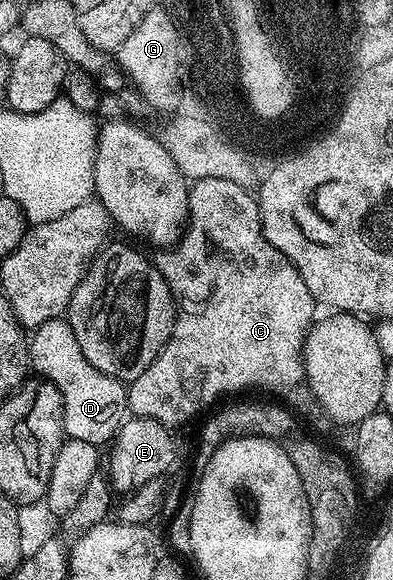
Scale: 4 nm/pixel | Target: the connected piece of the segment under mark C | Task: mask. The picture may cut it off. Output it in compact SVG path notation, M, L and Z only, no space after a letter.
M195 179L188 192L188 220L184 232L180 236L178 248L160 248L155 253L157 254L156 258L154 257L154 265L166 280L172 297L176 299L178 313L172 334L160 355L152 361L150 368L146 368L146 372L142 372L142 376L127 383L128 408L135 417L153 418L163 426L177 428L176 426L182 425L183 422L190 421L195 414L202 413L201 415L203 415L209 409L207 406L211 402L219 403L221 401L219 398L223 394L232 394L235 390L248 390L251 386L261 386L264 390L283 392L292 386L301 385L305 381L304 341L308 338L308 332L314 325L312 313L318 310L318 306L312 297L310 288L306 288L306 280L302 280L302 276L298 276L298 268L294 268L294 264L290 264L290 260L286 260L286 256L282 256L282 252L278 252L278 248L274 248L274 244L270 244L266 240L264 229L260 223L260 204L249 201L243 186L234 184L234 180Z

